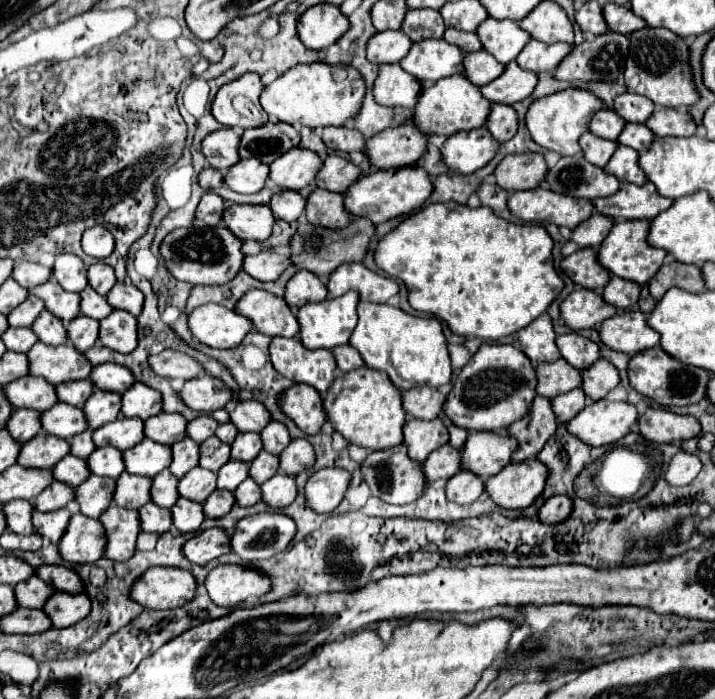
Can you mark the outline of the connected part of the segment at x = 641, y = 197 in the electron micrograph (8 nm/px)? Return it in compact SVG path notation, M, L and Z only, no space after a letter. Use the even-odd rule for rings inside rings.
M622 183L618 193L610 197L600 197L592 201L594 211L610 217L614 221L634 221L634 219L654 219L658 213L666 211L672 205L672 199L660 197L652 183L646 185L630 185Z

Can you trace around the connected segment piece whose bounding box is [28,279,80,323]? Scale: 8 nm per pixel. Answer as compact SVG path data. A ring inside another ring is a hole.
M54 279L30 289L28 293L42 299L44 307L64 323L72 321L80 313L80 295L78 293L66 293L60 285L56 285Z

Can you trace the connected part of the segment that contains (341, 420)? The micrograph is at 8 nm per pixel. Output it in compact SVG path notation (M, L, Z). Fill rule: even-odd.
M360 367L336 377L324 395L322 405L328 423L352 445L378 451L402 443L402 423L406 421L406 413L402 409L400 391L394 389L392 381L382 371Z

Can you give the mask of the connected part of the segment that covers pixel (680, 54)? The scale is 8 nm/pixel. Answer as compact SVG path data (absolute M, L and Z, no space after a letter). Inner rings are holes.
M640 29L630 35L630 55L626 59L626 91L648 97L658 107L686 109L698 101L688 65L688 45L668 29Z

